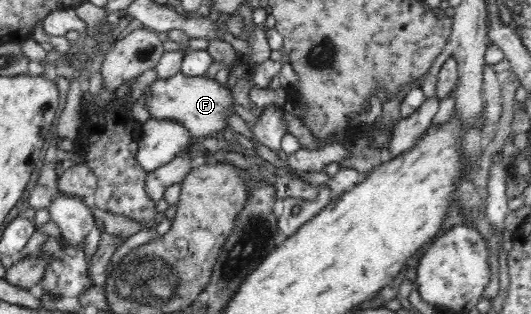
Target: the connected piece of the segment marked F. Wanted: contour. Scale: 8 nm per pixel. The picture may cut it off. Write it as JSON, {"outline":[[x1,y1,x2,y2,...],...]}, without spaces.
{"outline":[[182,73,171,78,157,79,147,84,144,93,144,107,148,111,148,118,156,120,170,120,186,127,193,138,212,136,226,128,226,116,232,114,232,100,228,87,222,87,214,80,207,80,203,76,189,78]]}

